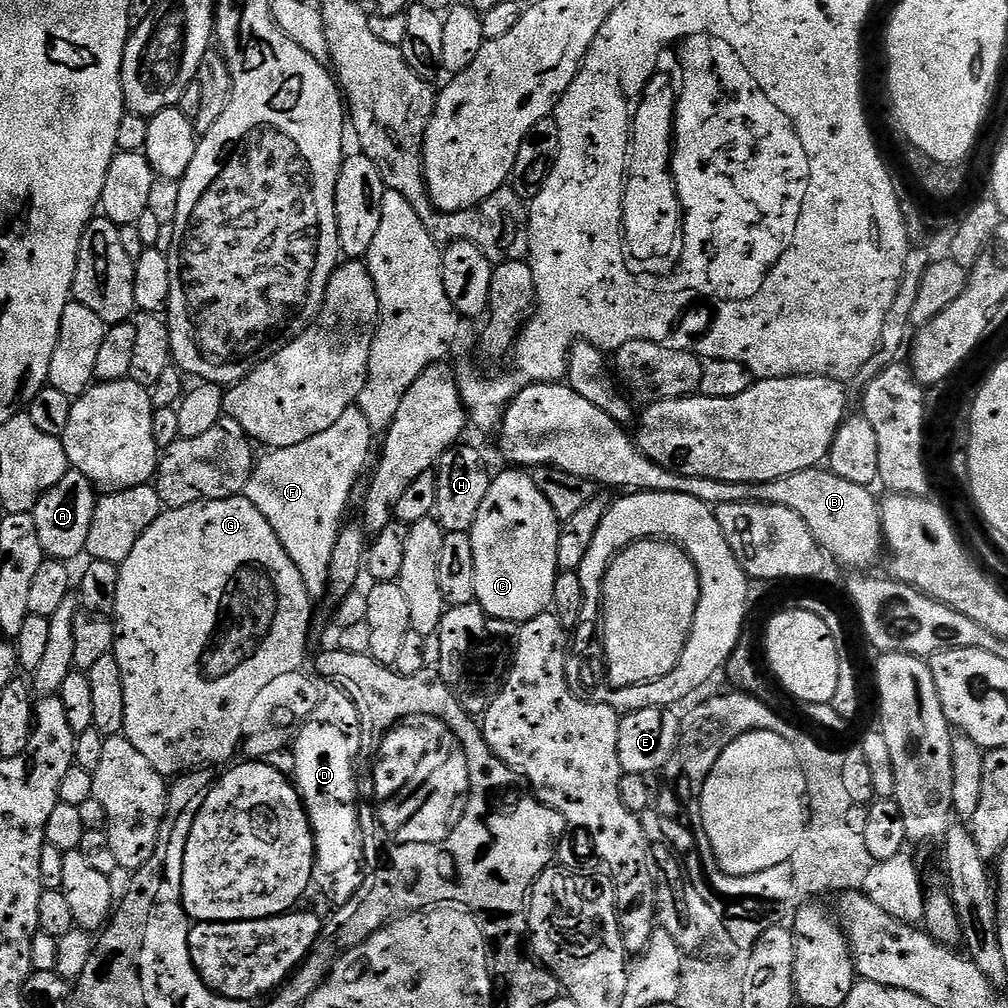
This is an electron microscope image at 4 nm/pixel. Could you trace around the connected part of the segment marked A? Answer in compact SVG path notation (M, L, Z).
M70 470L36 504L35 517L38 526L38 542L42 542L45 557L72 562L79 552L86 549L86 538L90 534L90 522L94 518L97 489L83 474Z

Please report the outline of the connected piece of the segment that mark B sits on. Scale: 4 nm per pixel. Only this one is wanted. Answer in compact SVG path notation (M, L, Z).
M553 382L551 384L529 384L504 409L504 417L498 425L500 432L500 448L504 456L509 460L509 465L523 466L532 470L537 466L550 468L564 468L567 472L575 472L583 480L591 480L597 486L605 484L608 488L620 488L616 490L635 490L637 492L673 492L674 494L686 494L690 498L698 498L698 502L715 506L717 504L747 504L763 503L786 506L794 509L796 513L810 526L811 533L819 542L827 555L832 555L844 566L852 569L865 571L881 556L884 543L881 530L881 518L879 501L875 500L872 490L867 485L848 482L844 478L838 478L831 469L817 466L806 470L796 471L792 475L783 476L780 479L771 480L768 483L728 483L714 478L702 478L701 476L687 476L678 474L669 468L658 466L636 444L631 435L628 436L625 429L609 414L594 406L582 398L567 383Z

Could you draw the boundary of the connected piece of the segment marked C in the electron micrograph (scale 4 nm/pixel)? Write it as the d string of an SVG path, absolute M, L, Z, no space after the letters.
M508 470L512 472L495 473L492 476L492 485L490 490L486 490L486 499L482 502L482 510L478 510L478 518L474 518L474 526L470 533L472 545L474 546L474 590L476 591L475 603L482 606L482 610L493 620L510 620L513 622L523 622L534 618L538 614L549 611L552 608L552 599L554 598L554 582L558 573L561 571L558 562L558 538L560 537L561 521L554 514L550 502L538 490L536 483L532 481L531 475L524 470Z

